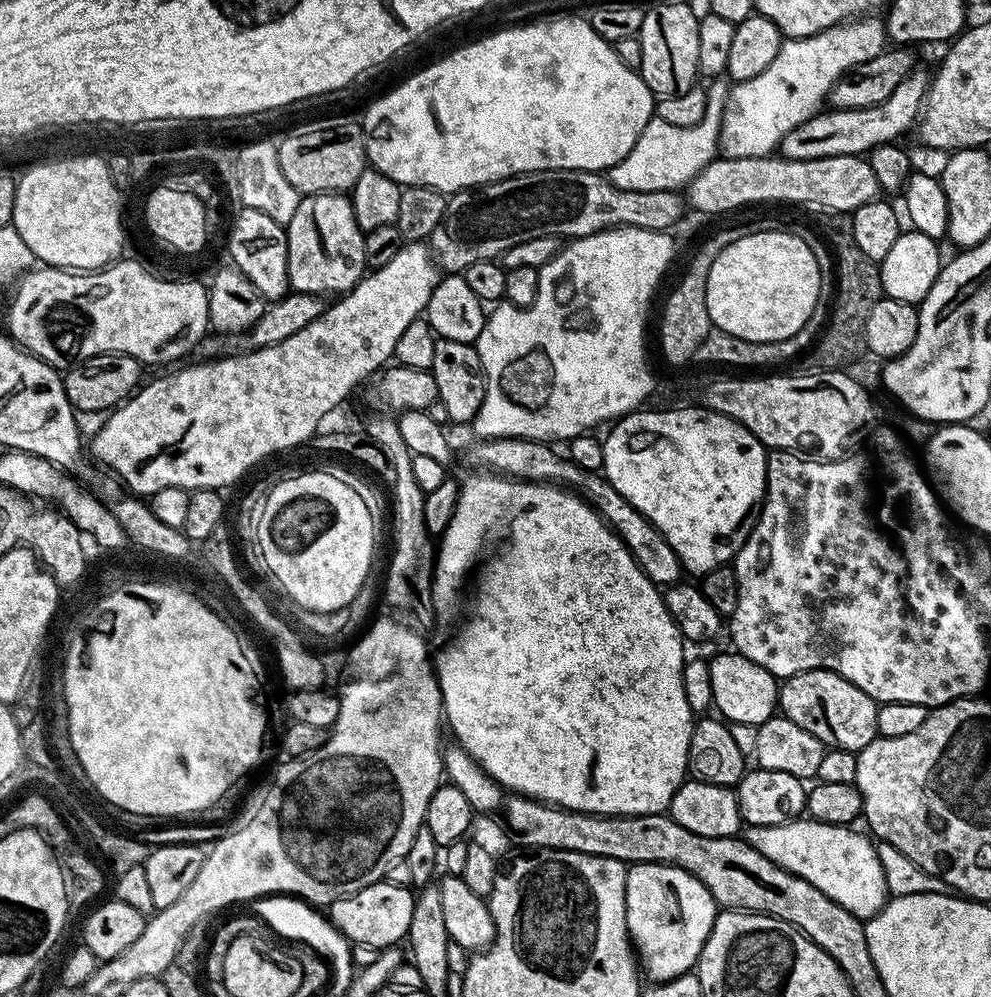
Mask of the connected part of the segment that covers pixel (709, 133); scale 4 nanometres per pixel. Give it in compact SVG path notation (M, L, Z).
M724 78L713 79L711 84L712 89L708 92L708 105L704 108L704 117L697 124L688 124L683 128L680 124L671 124L670 121L663 120L660 114L653 115L652 121L642 130L638 142L634 142L630 154L626 154L626 158L622 158L622 162L618 162L611 168L610 179L614 186L618 186L622 190L680 190L688 185L708 163L717 159L722 114L724 105L728 102L730 84Z

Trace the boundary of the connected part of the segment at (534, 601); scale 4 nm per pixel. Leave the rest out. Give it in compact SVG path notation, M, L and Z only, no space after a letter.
M495 474L483 477L485 480L460 480L458 484L458 495L456 498L456 519L450 522L450 526L442 534L443 539L448 539L444 545L439 545L436 554L436 575L432 581L432 602L434 605L435 623L440 623L440 628L448 637L444 645L434 656L434 667L436 679L440 682L440 698L442 701L442 716L452 727L455 743L470 754L474 763L480 765L480 769L490 778L494 778L503 788L509 792L519 792L522 796L531 796L533 800L542 800L545 804L554 804L557 808L569 808L575 812L590 812L594 816L655 816L663 813L671 805L672 795L684 783L689 775L688 751L690 750L690 738L692 737L692 726L694 714L690 710L690 702L686 702L686 690L682 686L682 674L686 663L684 647L686 641L680 634L680 628L676 625L676 619L670 614L666 606L661 589L638 566L638 562L626 550L626 546L616 533L605 524L600 513L586 500L581 500L575 492L564 486L554 484L536 484L532 480L514 480L501 478Z

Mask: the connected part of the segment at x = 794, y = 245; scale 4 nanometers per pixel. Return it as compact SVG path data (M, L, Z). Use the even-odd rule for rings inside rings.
M748 232L745 236L744 233L737 235L736 240L730 242L730 246L726 246L726 250L722 250L722 254L718 254L718 258L714 258L714 266L710 266L710 274L706 278L706 310L712 319L713 329L732 337L733 340L746 340L750 344L778 342L798 334L798 330L802 330L802 326L806 326L810 314L814 314L814 306L820 299L822 299L822 289L818 274L818 262L814 258L814 254L810 254L810 246L806 246L803 235L795 236L792 232Z

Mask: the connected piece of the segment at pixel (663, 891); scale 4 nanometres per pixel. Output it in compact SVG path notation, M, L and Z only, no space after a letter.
M634 864L626 878L626 922L635 955L649 981L673 980L700 963L702 946L718 915L716 899L686 870L673 864Z

